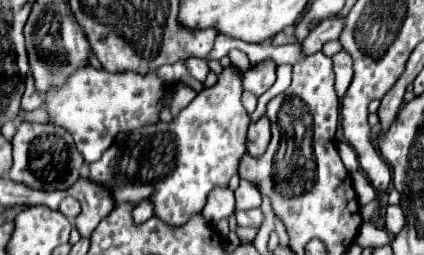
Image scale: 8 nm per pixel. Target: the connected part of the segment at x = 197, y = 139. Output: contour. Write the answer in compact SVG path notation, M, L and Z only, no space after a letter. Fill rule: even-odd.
M227 65L219 73L219 79L213 87L205 87L189 107L185 107L171 123L157 123L151 127L141 127L129 133L123 133L115 143L103 153L103 157L89 165L89 177L97 183L111 189L115 203L133 201L149 197L155 205L155 215L165 223L181 225L193 213L199 213L205 205L207 193L217 185L227 185L231 175L237 173L239 155L245 153L245 135L251 123L249 113L241 103L243 93L243 69L237 65Z

